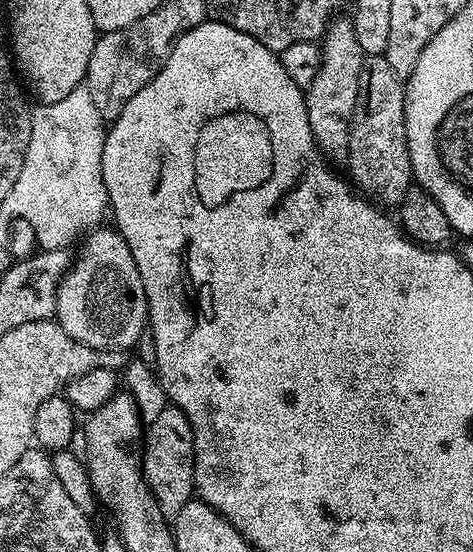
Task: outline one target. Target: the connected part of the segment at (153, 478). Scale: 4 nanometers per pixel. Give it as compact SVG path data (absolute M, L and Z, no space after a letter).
M166 406L156 414L145 428L143 438L143 476L147 479L153 498L161 506L163 515L173 518L196 495L195 443L193 426L182 410Z

